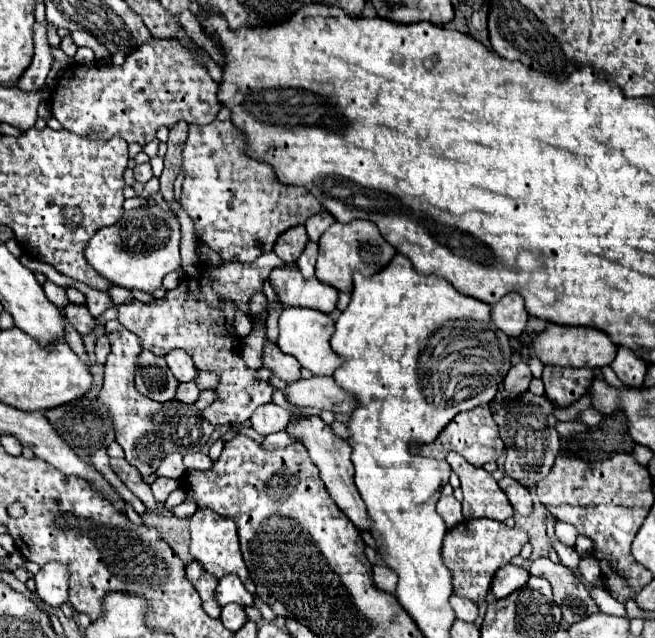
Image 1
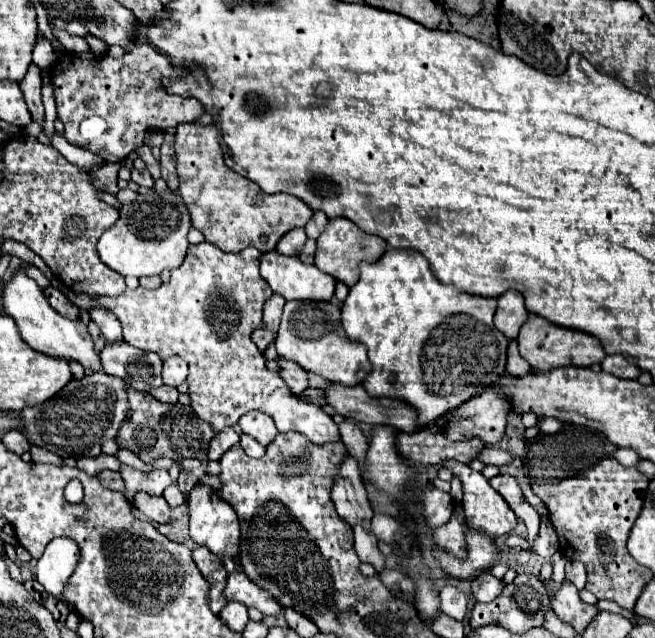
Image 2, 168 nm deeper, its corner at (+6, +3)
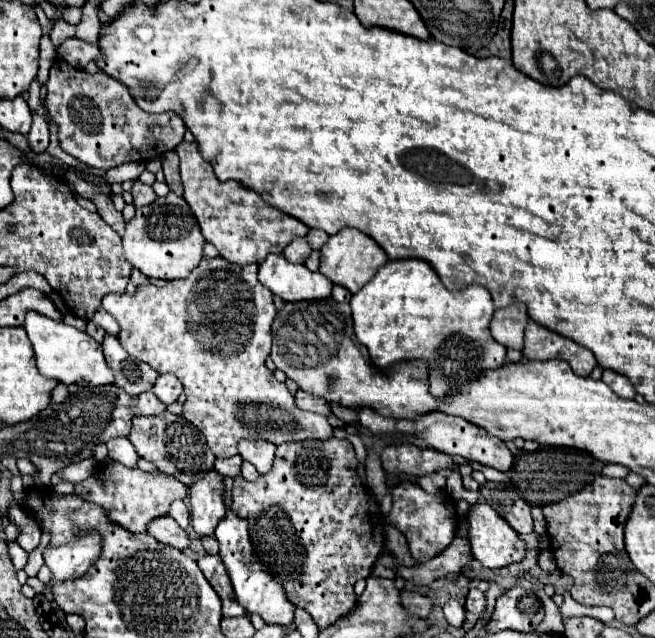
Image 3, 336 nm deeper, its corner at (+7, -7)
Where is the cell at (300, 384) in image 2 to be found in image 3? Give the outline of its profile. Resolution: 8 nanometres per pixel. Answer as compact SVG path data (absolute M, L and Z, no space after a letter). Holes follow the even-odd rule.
M302 389L296 391L294 399L296 399L296 405L300 409L308 409L308 411L314 411L314 413L320 413L320 415L328 415L330 413L330 407L328 407L328 401L326 399L316 397L312 393L306 393Z

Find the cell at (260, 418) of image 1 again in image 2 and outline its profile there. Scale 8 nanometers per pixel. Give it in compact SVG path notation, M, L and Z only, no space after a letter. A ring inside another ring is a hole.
M251 411L251 413L245 413L241 419L239 419L239 427L245 435L253 437L255 441L259 441L263 447L267 447L275 435L279 433L275 429L275 423L269 415L265 413L259 413L259 411Z

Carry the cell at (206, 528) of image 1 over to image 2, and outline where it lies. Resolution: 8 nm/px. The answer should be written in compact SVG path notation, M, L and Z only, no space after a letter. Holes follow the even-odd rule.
M197 483L191 493L189 493L189 531L191 531L191 539L197 545L207 547L209 551L213 551L219 559L223 557L235 557L239 551L239 519L237 513L233 511L231 505L227 505L223 499L217 497L217 493L203 485Z

